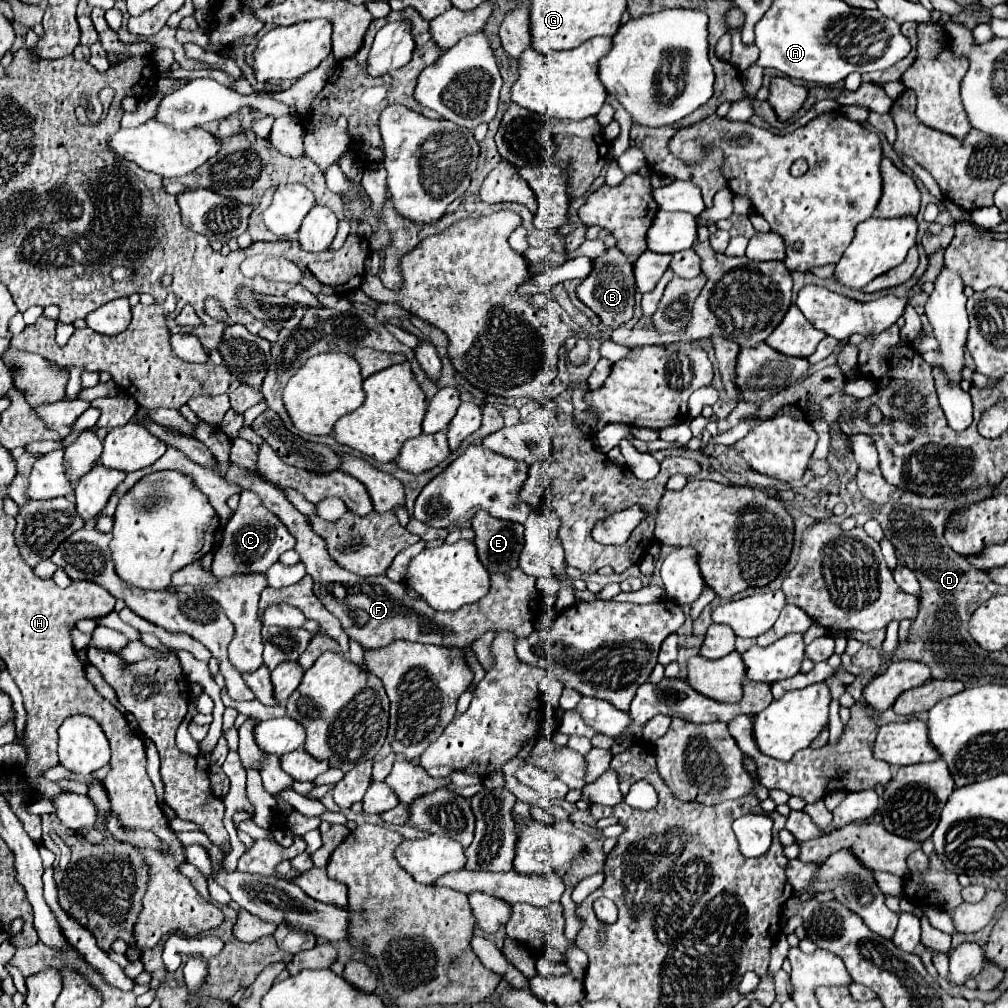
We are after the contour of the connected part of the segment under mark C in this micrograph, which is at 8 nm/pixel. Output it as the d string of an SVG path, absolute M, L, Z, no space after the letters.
M244 491L240 495L238 509L224 527L224 537L210 569L216 577L228 577L236 573L264 573L272 563L278 561L284 551L292 549L294 543L296 539L290 535L290 531L258 503L258 495Z

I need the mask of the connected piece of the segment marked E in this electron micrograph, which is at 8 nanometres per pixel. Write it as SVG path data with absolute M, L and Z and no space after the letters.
M482 509L474 515L472 529L476 531L474 545L478 557L490 573L518 567L518 555L524 547L524 525L490 517Z

